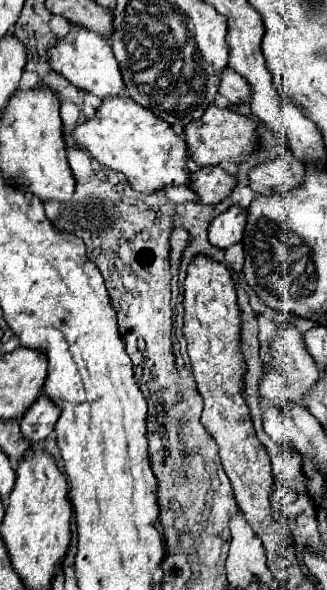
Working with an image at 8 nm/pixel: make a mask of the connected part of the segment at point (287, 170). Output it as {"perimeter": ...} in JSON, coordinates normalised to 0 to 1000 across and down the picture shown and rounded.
{"perimeter":[[[872,259],[865,266],[780,283],[761,297],[768,320],[792,331],[878,331],[927,314],[927,280]]]}

